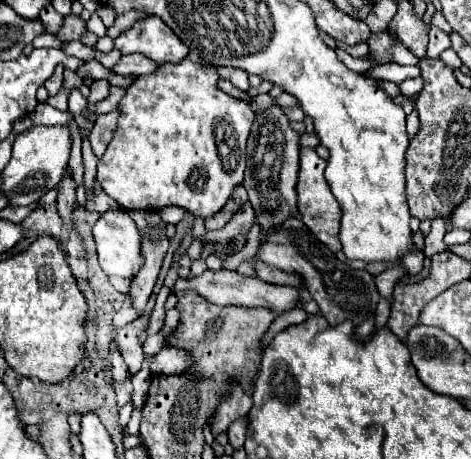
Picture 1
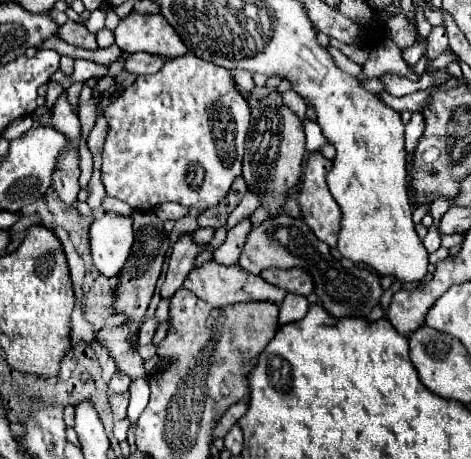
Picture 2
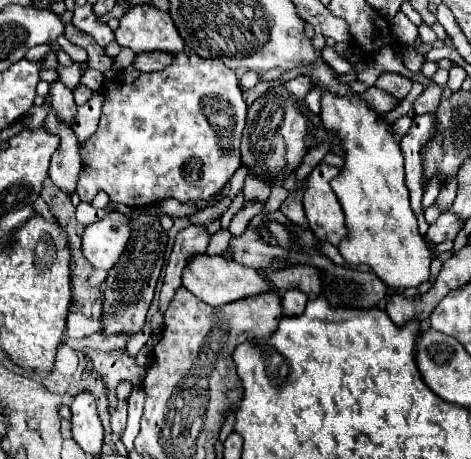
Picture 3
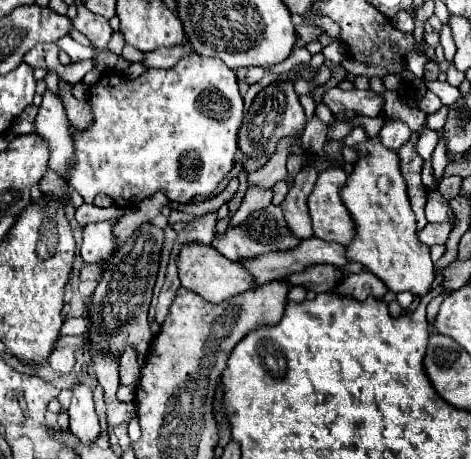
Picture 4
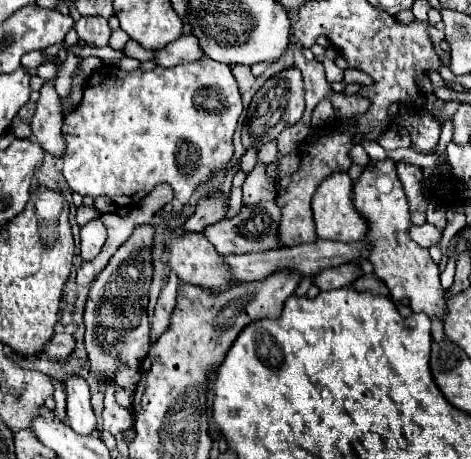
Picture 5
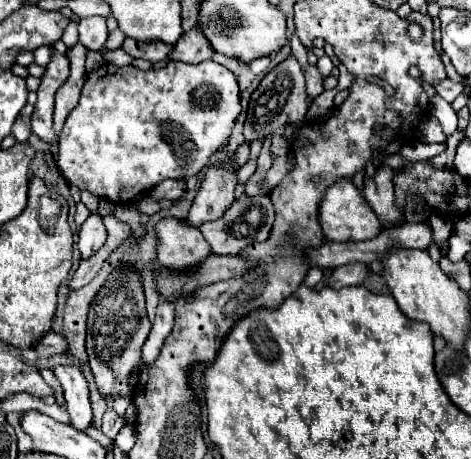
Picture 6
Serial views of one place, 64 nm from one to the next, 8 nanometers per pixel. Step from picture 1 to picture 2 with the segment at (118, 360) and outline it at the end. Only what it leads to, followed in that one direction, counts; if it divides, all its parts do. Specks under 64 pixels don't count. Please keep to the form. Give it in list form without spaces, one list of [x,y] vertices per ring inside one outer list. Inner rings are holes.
[[[116,370],[116,372],[114,372],[114,376],[112,376],[112,380],[110,380],[110,388],[112,388],[112,390],[116,390],[116,392],[124,392],[124,390],[128,390],[128,386],[130,386],[128,376]]]

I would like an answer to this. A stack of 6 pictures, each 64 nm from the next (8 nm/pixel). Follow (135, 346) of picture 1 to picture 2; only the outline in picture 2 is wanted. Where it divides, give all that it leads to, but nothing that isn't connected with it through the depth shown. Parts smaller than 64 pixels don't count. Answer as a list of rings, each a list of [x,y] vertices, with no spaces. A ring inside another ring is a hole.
[[[122,324],[114,328],[102,328],[98,338],[94,342],[102,344],[104,348],[110,350],[114,356],[116,368],[128,374],[132,380],[140,378],[146,374],[144,370],[144,360],[140,358],[136,350],[136,338],[140,332],[140,324]]]

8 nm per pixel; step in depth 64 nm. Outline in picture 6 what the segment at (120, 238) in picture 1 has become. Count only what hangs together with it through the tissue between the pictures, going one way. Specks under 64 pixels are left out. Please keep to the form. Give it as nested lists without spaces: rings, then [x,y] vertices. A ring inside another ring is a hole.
[[[92,214],[80,228],[80,240],[78,240],[78,248],[82,252],[82,258],[90,258],[94,256],[94,252],[98,248],[102,248],[106,242],[106,228],[102,224],[102,218]]]

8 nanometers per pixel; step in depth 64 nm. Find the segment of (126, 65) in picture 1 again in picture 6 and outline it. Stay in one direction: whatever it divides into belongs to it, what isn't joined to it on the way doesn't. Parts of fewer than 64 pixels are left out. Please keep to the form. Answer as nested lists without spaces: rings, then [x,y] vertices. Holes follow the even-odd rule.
[[[194,28],[190,32],[184,32],[180,36],[180,40],[174,44],[172,54],[168,56],[168,60],[178,60],[178,62],[186,62],[186,64],[198,64],[204,60],[214,58],[214,52],[208,44],[208,40],[204,40],[204,36],[200,36],[200,30]]]

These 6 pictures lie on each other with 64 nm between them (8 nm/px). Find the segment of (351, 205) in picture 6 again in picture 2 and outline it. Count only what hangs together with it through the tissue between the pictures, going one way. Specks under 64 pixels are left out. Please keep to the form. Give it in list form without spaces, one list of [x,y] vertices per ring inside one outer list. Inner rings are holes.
[[[320,152],[306,156],[304,182],[298,192],[298,206],[308,228],[330,248],[336,248],[342,214],[326,186],[326,172],[330,170],[330,166],[330,160],[326,160]]]

